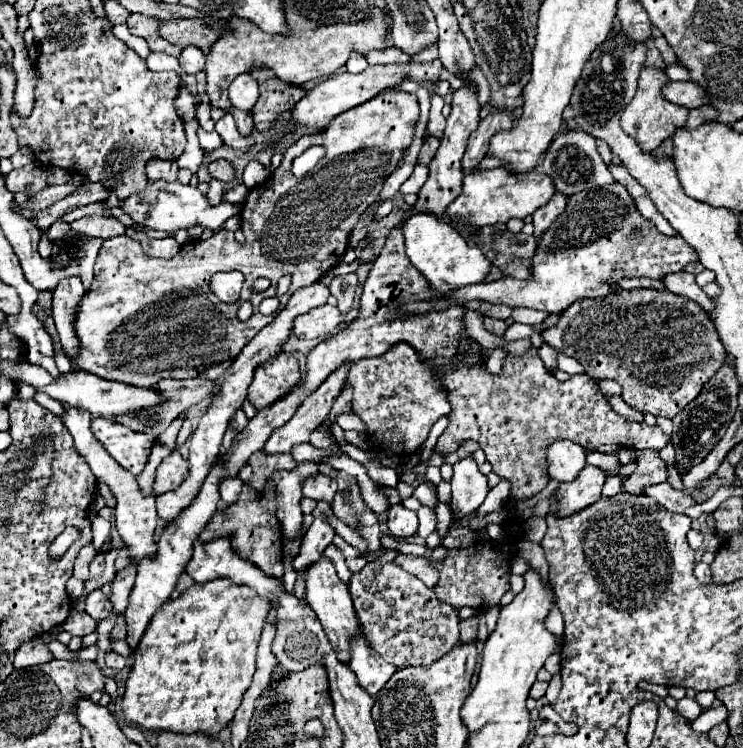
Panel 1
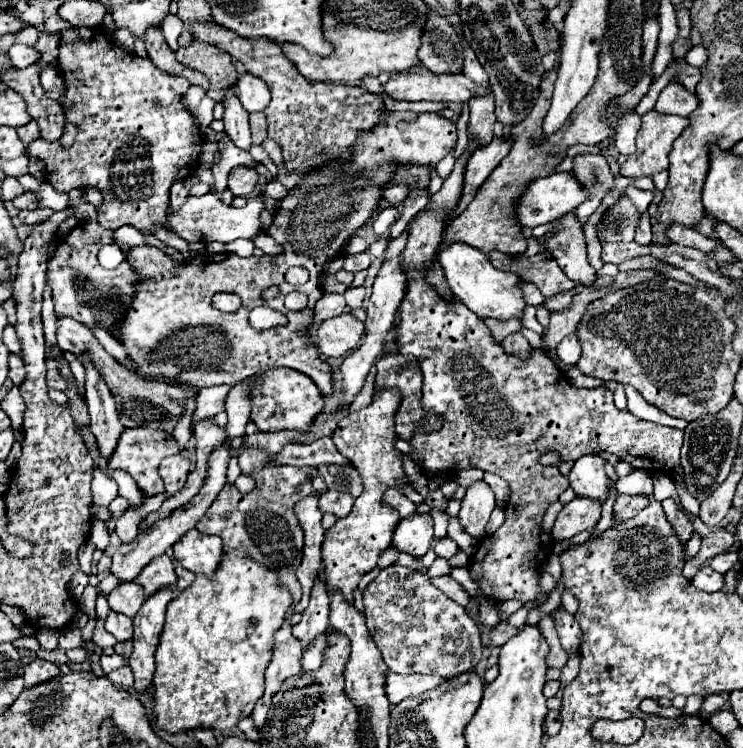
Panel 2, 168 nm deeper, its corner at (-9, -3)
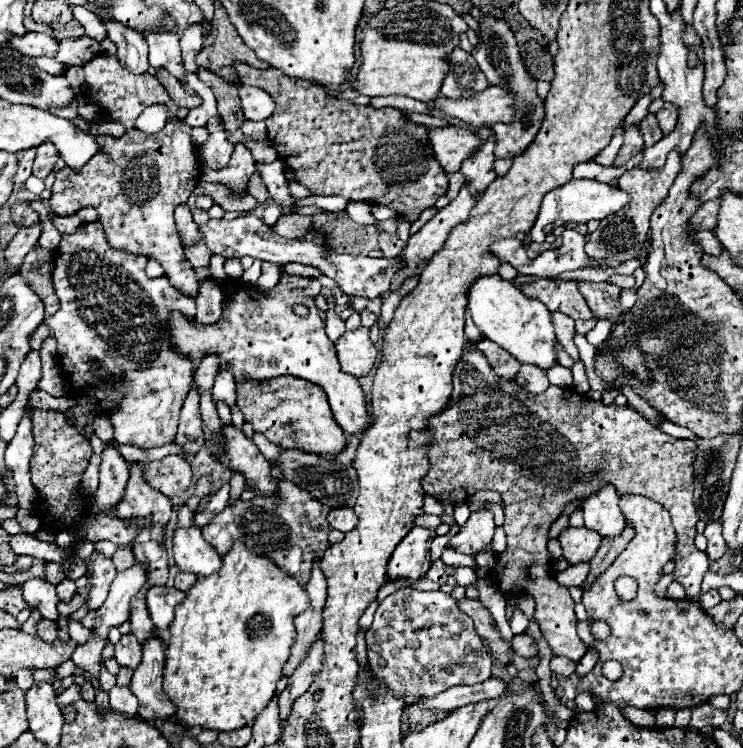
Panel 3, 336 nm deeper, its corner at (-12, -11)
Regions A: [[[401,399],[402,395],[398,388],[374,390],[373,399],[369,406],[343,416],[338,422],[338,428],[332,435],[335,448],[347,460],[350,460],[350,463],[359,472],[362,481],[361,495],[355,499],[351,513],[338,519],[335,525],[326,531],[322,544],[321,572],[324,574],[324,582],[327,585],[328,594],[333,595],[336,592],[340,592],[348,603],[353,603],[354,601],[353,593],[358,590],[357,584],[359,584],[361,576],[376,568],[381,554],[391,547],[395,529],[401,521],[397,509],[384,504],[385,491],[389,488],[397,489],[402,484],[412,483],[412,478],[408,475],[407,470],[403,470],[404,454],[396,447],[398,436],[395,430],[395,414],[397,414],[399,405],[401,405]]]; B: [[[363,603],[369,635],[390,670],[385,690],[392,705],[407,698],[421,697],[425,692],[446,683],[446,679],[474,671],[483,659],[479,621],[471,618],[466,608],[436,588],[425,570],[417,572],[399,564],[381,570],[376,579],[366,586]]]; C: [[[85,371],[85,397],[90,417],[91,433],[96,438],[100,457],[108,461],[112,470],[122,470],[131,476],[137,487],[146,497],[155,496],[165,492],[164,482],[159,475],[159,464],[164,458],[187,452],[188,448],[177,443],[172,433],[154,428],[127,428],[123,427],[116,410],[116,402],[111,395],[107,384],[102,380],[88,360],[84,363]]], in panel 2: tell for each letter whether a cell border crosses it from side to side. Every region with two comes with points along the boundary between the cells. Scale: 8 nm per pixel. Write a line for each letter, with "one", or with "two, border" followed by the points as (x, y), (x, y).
A: one
B: two, border (390, 672), (394, 671), (400, 675), (410, 673), (435, 674), (441, 675), (445, 679)
C: two, border (125, 429), (120, 434), (108, 461)

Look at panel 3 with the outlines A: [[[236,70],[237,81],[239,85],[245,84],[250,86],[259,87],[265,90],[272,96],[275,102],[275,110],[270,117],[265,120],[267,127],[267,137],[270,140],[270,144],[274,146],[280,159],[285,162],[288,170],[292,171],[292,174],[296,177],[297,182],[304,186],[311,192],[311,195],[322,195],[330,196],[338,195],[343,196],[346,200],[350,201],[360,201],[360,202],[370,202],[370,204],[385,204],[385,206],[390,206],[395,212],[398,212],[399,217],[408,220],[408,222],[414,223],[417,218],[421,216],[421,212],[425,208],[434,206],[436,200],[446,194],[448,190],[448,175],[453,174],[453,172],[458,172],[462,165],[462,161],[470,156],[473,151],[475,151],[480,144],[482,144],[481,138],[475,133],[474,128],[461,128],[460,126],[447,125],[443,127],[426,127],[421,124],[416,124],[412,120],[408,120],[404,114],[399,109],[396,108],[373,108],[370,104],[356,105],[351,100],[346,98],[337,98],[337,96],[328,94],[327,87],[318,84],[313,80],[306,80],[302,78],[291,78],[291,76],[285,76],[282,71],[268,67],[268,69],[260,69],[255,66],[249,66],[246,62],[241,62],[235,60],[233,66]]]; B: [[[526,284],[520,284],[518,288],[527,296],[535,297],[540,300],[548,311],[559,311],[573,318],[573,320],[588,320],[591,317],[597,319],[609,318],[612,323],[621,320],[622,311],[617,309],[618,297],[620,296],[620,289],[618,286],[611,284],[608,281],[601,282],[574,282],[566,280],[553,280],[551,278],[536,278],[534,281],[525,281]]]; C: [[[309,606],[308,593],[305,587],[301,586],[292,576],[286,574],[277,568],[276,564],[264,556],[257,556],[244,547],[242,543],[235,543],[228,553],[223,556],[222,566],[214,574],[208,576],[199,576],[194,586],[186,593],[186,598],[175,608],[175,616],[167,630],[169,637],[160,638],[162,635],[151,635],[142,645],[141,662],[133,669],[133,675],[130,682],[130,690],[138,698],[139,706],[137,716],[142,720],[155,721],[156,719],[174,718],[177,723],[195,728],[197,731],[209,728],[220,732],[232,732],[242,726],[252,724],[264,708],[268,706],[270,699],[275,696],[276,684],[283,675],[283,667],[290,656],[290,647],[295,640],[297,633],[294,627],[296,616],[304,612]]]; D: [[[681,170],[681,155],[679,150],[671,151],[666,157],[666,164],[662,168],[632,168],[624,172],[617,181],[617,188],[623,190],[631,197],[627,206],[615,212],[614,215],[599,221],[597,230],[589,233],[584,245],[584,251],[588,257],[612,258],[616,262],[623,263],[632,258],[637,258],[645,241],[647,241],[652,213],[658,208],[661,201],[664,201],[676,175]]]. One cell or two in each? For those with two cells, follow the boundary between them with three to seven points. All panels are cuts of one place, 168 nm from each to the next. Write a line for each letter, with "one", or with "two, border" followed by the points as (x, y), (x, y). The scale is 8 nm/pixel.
A: two, border (427, 127), (426, 133), (430, 151), (447, 175)
B: two, border (576, 282), (577, 290), (587, 303), (593, 316)
C: two, border (166, 638), (162, 669), (162, 690), (174, 706), (174, 717)
D: one

